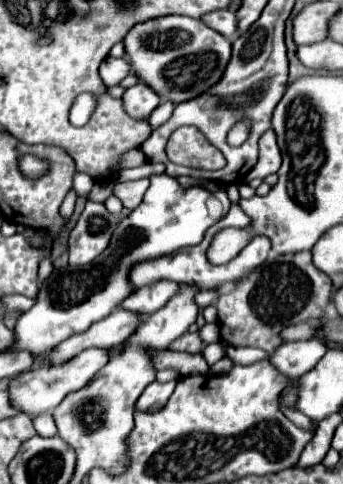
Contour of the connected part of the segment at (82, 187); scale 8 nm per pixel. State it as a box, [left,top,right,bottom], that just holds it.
[72,172,94,198]

